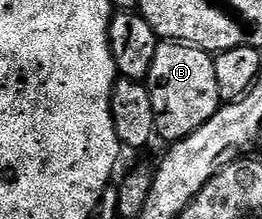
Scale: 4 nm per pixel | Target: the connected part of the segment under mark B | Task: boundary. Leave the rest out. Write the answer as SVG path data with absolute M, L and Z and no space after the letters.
M161 40L158 51L154 51L154 63L150 67L146 84L150 91L150 103L154 103L156 137L164 140L164 143L180 141L184 137L189 137L194 131L198 131L198 127L202 127L202 123L210 120L220 110L222 104L218 91L218 78L214 75L213 54L179 41Z

